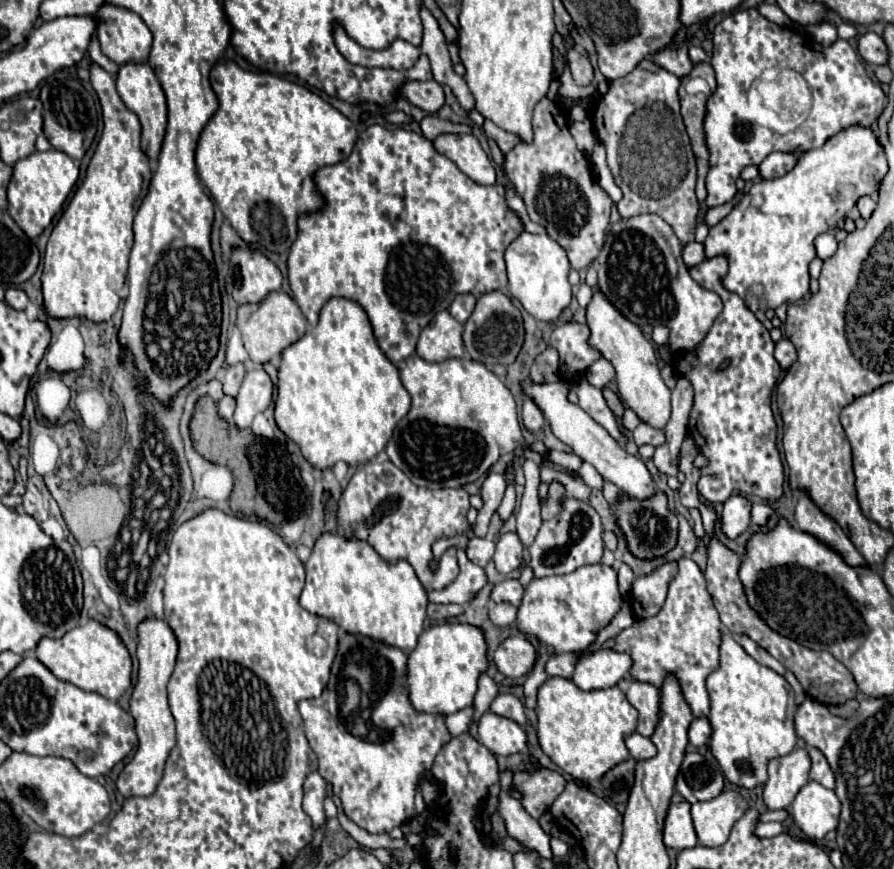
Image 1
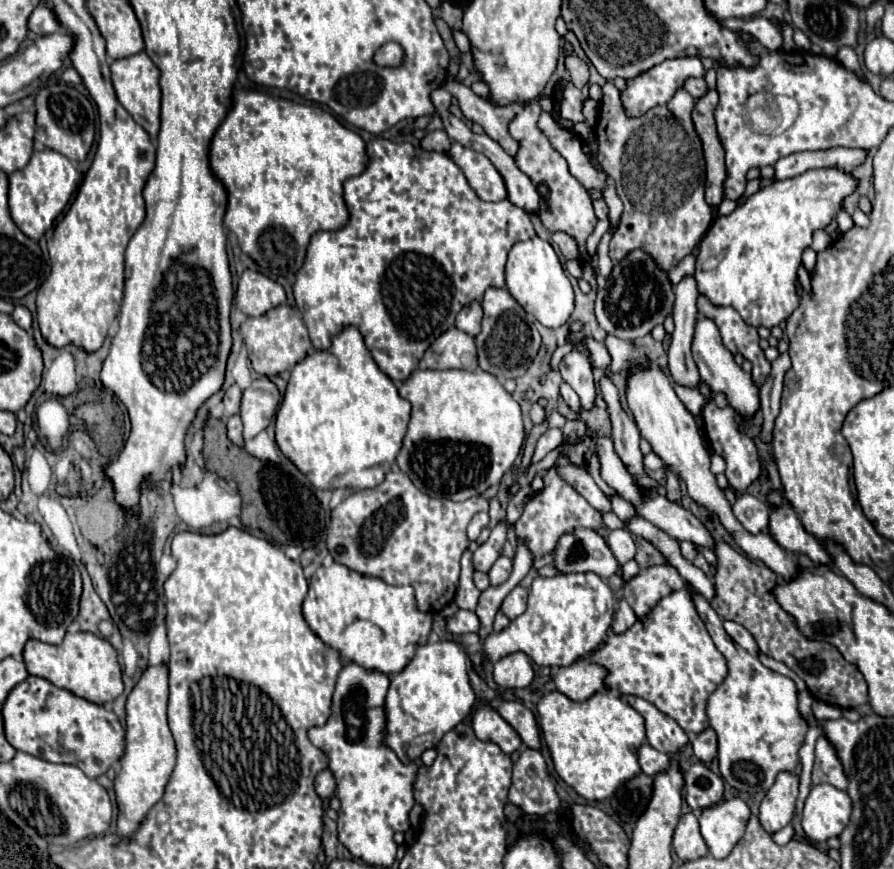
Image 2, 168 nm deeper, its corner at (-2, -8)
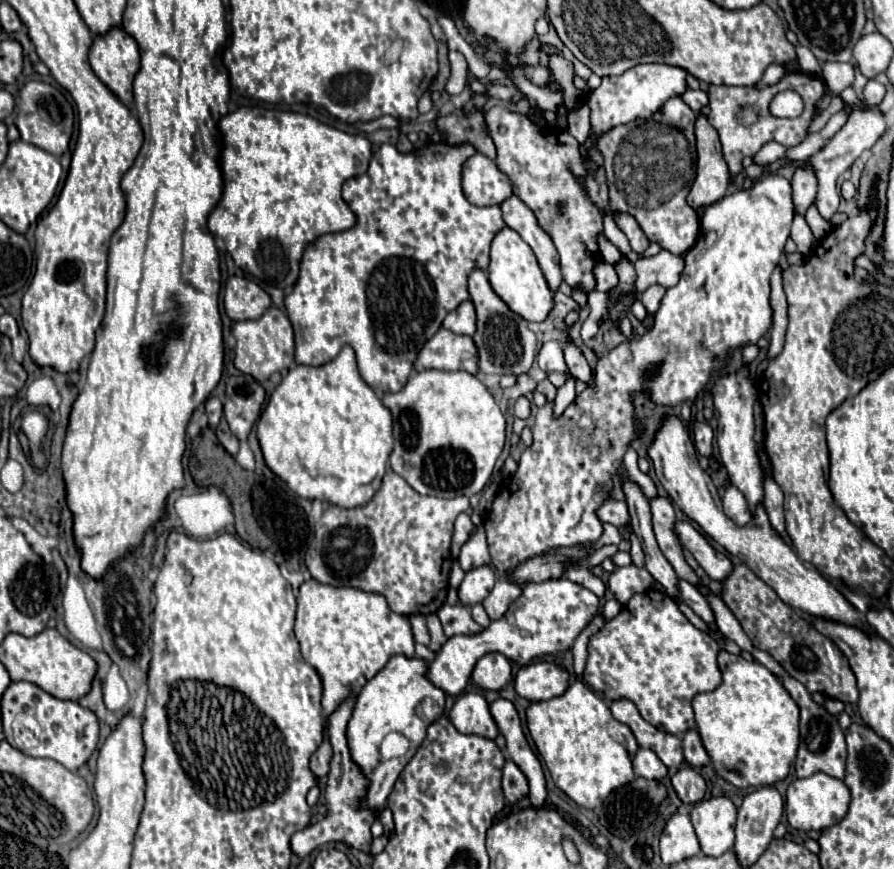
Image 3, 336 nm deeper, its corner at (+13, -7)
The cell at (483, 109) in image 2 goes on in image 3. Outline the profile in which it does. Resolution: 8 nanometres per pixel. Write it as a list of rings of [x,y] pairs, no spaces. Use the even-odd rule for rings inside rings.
[[[501,105],[485,111],[485,133],[497,147],[495,165],[509,175],[515,193],[529,205],[539,225],[555,243],[561,255],[563,279],[571,287],[591,291],[595,287],[591,269],[601,259],[595,237],[603,231],[603,215],[585,199],[585,191],[581,191],[577,179],[573,179],[573,171],[585,171],[585,167],[581,167],[577,139],[573,139],[569,131],[542,133],[527,115],[511,113]],[[499,127],[505,127],[505,133],[501,133]],[[557,205],[561,205],[561,209],[557,209]]]

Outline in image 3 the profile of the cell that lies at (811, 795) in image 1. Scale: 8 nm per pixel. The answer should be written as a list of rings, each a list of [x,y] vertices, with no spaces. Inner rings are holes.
[[[815,773],[807,779],[797,779],[789,785],[787,797],[785,797],[787,821],[793,829],[799,829],[799,831],[823,831],[831,825],[837,825],[847,815],[849,797],[851,795],[845,783],[825,773]]]

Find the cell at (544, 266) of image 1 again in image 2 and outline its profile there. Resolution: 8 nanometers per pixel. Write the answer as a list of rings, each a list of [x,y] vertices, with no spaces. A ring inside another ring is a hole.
[[[534,236],[512,246],[506,262],[506,288],[528,314],[536,316],[540,324],[548,328],[560,328],[570,320],[574,310],[574,290],[550,242]]]

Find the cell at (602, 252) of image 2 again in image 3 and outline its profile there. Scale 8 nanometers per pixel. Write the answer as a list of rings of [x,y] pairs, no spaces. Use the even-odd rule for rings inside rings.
[[[601,261],[597,263],[597,271],[593,271],[593,277],[597,279],[597,291],[609,291],[617,285],[617,273],[613,269],[613,265]]]

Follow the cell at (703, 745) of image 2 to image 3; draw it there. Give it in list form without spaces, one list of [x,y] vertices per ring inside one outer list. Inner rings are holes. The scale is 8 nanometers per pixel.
[[[689,729],[683,735],[683,753],[685,753],[685,759],[691,763],[691,767],[695,767],[695,769],[701,769],[703,765],[709,765],[709,761],[711,761],[701,743],[697,729]]]

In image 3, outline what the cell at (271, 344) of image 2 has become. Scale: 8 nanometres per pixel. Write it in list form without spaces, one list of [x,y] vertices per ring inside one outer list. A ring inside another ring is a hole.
[[[269,307],[261,319],[251,321],[237,321],[233,323],[233,335],[237,339],[235,345],[235,367],[241,373],[247,373],[255,377],[257,381],[269,379],[273,373],[281,373],[291,367],[295,361],[295,345],[293,345],[293,327],[287,319],[287,313],[283,313],[277,307]]]

